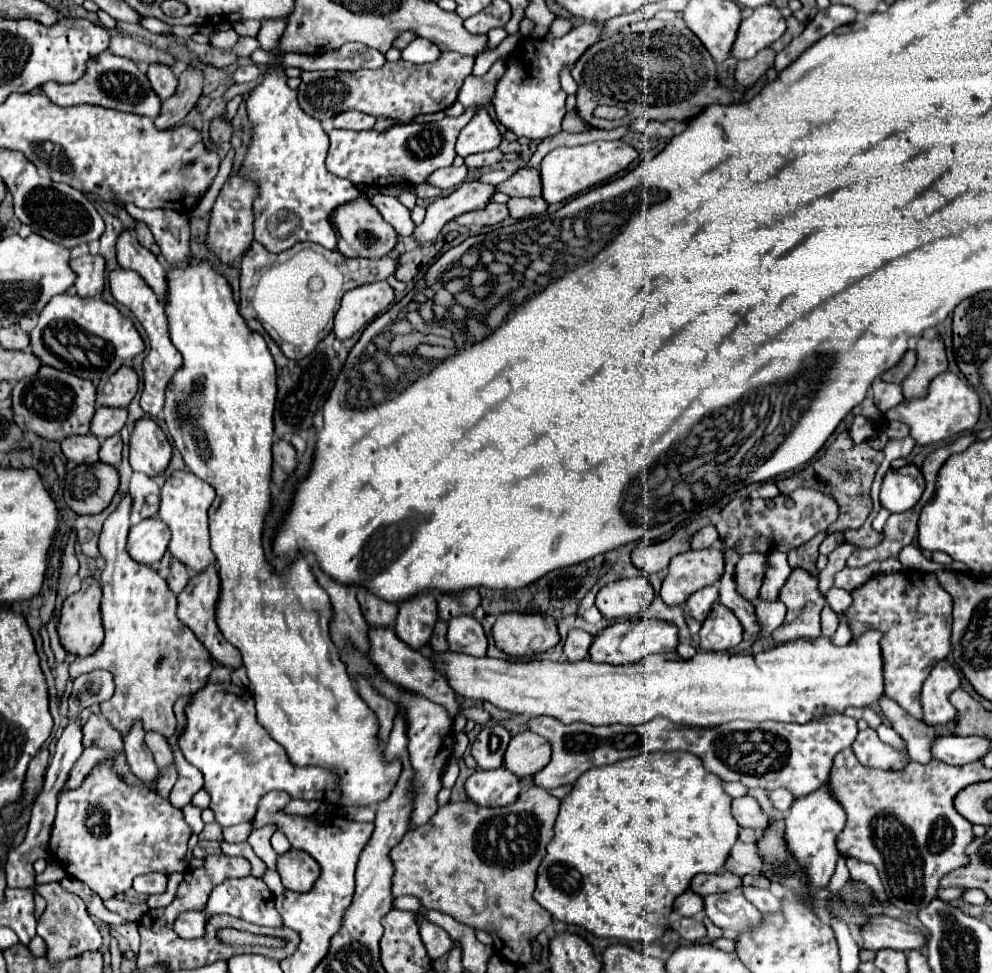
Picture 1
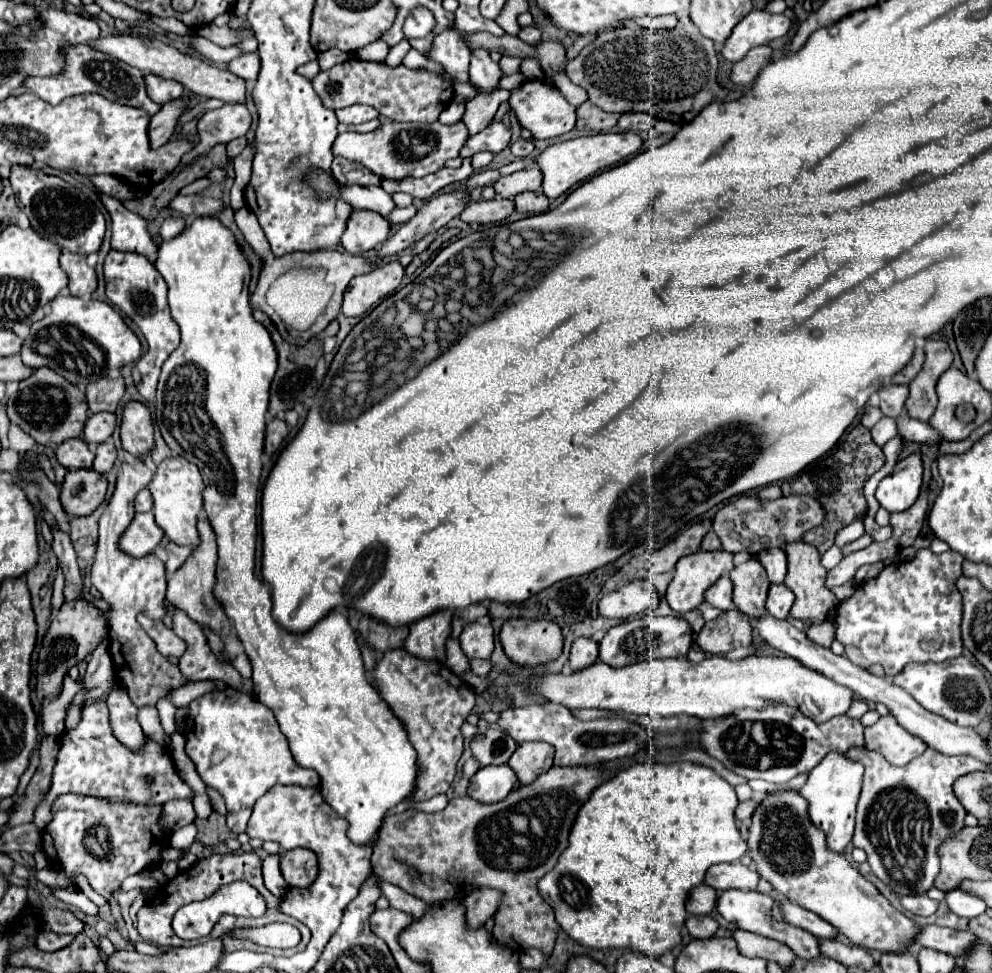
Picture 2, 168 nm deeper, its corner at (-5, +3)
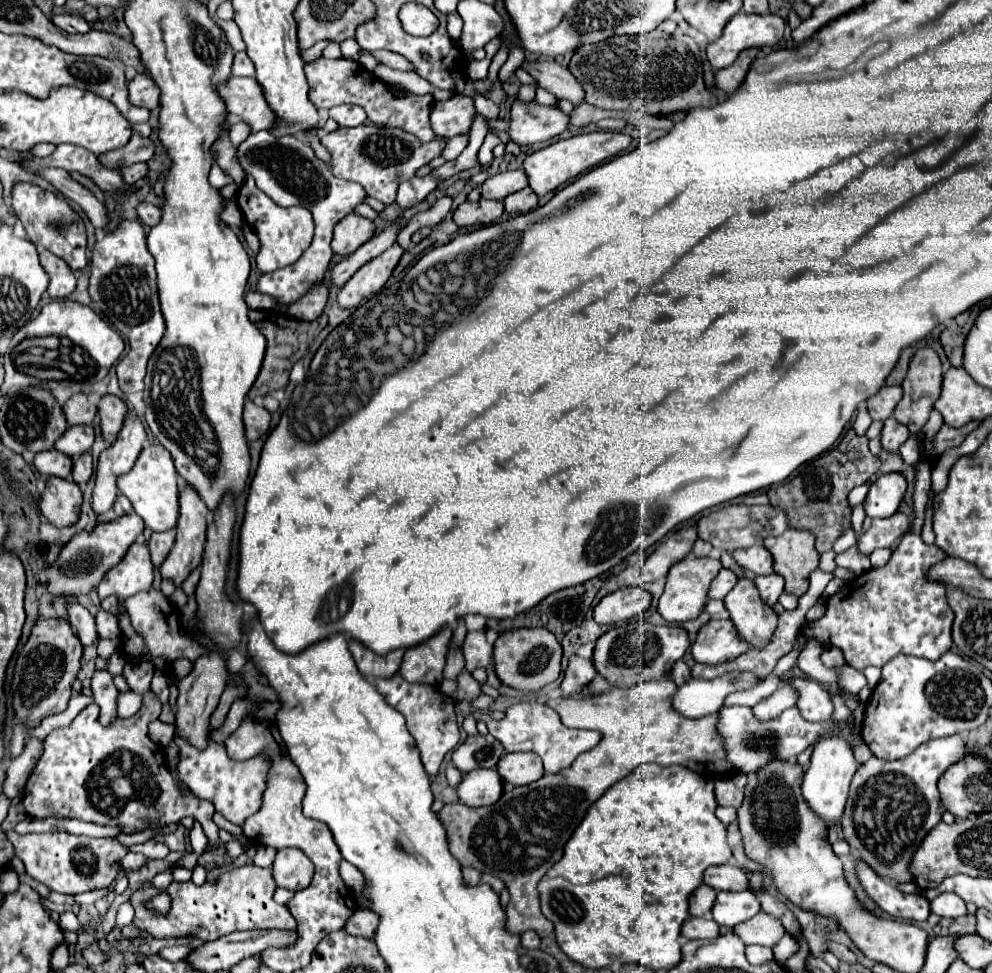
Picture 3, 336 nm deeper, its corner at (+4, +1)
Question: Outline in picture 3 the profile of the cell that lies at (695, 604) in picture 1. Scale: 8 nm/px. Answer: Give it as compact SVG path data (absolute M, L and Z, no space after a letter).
M722 568L710 586L710 598L724 598L734 588L736 582L738 582L738 576L732 570Z

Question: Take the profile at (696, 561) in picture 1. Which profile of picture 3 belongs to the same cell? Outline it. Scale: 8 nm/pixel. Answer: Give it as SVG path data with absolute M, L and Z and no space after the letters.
M688 556L684 562L678 562L676 566L672 566L672 570L668 572L668 578L666 578L664 594L660 596L660 604L658 604L658 612L662 614L662 618L666 622L686 622L686 620L700 616L708 602L710 582L716 578L720 568L722 568L722 564L716 558L692 558L692 556Z

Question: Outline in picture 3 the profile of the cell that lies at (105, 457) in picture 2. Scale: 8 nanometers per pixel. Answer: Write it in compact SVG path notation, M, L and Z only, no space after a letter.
M86 452L82 454L78 460L74 460L74 466L72 466L72 480L78 484L78 486L84 486L92 476L92 456Z

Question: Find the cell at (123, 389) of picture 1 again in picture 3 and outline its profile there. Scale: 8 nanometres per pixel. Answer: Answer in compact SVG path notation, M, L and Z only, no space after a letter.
M84 392L70 396L62 406L62 410L68 426L86 426L94 424L96 420L96 404L92 404Z

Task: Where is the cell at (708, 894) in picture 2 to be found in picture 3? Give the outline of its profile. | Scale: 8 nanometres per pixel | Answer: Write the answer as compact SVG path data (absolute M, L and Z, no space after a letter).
M702 884L690 896L690 916L708 916L716 900L716 890Z

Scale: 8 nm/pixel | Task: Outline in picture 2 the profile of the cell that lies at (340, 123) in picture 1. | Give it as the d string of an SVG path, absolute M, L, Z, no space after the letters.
M357 104L357 106L349 106L349 108L341 108L335 112L339 122L343 124L363 124L363 122L369 122L373 118L377 118L377 110L375 108L369 108L365 104Z

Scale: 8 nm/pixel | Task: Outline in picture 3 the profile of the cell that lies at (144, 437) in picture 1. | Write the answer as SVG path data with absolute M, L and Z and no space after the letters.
M106 394L98 402L98 416L100 416L100 432L106 444L112 444L116 440L116 434L120 432L120 426L124 422L128 408L118 396Z

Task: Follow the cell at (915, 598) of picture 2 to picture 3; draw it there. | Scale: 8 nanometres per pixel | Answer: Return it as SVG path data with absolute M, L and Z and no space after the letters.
M924 460L916 462L916 486L912 494L914 520L910 530L902 536L892 558L882 568L872 568L862 576L848 580L826 604L826 612L820 620L806 622L800 630L800 648L808 640L820 644L830 642L844 652L846 664L863 671L866 666L882 668L898 654L912 654L926 660L936 660L952 646L952 610L946 602L944 586L936 582L924 582L928 566L934 566L946 554L938 546L928 546L920 538L924 524L924 510L930 502L930 474L932 466Z

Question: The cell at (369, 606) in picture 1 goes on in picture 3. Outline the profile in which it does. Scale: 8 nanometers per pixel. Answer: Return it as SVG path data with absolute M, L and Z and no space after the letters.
M350 642L348 648L356 660L360 674L368 680L392 678L400 670L400 662L404 656L404 650L396 650L396 654L390 654L388 658L376 658L376 654L372 654L370 650L364 650L364 646L360 646L358 642Z

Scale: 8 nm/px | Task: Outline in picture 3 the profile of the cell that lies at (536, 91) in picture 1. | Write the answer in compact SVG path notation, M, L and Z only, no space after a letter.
M514 102L512 106L512 124L510 140L520 146L530 146L536 142L546 142L568 126L568 116L556 106L542 106L538 102L522 104Z

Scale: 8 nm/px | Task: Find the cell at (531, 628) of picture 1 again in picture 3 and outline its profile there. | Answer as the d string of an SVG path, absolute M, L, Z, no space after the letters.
M546 628L508 630L500 634L498 640L494 642L494 664L496 664L496 676L504 686L510 686L522 692L534 692L554 682L560 676L562 644Z

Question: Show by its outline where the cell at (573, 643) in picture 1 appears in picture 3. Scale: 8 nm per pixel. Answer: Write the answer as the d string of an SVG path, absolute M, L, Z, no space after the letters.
M572 656L570 662L568 662L568 668L566 668L566 674L564 674L564 680L560 684L562 688L562 696L564 698L572 698L572 696L578 696L584 686L588 686L594 676L596 676L596 668L590 660L584 660L584 658L578 658L578 656Z

